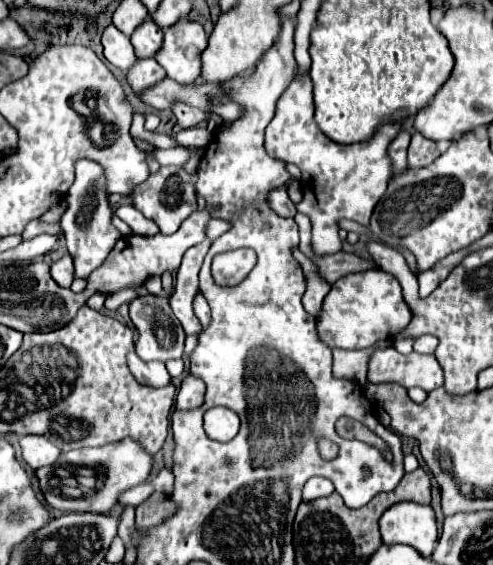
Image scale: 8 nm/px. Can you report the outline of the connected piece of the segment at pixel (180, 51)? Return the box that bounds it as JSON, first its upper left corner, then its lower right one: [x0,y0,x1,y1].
[155,21,207,85]

